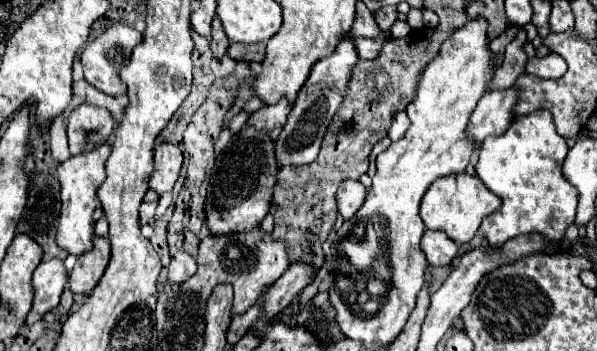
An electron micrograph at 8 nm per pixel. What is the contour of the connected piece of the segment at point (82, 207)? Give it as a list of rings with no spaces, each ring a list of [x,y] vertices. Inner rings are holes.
[[[104,144],[92,152],[84,152],[80,156],[70,156],[66,162],[58,164],[58,182],[60,182],[60,218],[56,226],[56,244],[66,250],[68,254],[80,256],[92,250],[92,236],[94,236],[94,222],[102,216],[102,206],[96,206],[96,190],[104,182],[106,172],[104,164],[108,160],[110,146]]]

